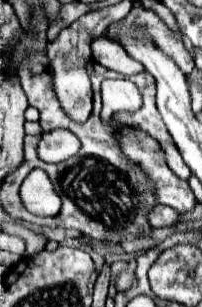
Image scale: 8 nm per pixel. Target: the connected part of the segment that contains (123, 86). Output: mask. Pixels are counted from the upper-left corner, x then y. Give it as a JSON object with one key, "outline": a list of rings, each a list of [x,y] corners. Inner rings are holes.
{"outline":[[[105,79],[101,83],[101,99],[101,119],[105,123],[111,123],[119,113],[135,113],[143,105],[137,85],[129,79]]]}

